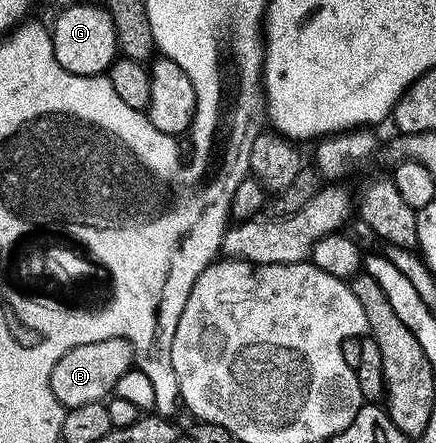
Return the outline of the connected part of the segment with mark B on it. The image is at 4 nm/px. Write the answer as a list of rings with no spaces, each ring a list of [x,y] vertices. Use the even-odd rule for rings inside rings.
[[[122,338],[99,340],[95,344],[79,344],[79,348],[71,348],[67,356],[55,364],[51,372],[51,392],[55,392],[55,400],[66,408],[92,402],[105,402],[116,391],[119,376],[134,369],[133,348]]]

